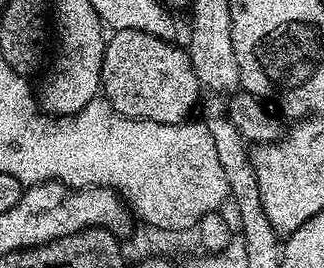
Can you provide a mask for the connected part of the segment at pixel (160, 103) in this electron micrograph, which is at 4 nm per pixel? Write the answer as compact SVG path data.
M118 29L112 36L105 42L101 68L101 93L104 100L111 103L115 112L122 113L130 119L148 119L168 125L180 125L190 120L192 113L189 112L196 105L198 108L203 86L201 80L195 75L188 52L182 46L180 49L179 44L157 38L147 31Z

